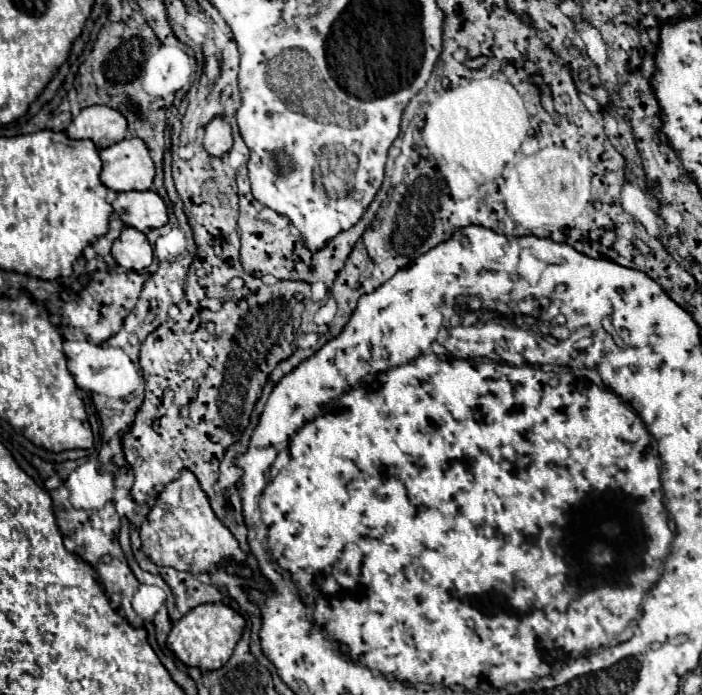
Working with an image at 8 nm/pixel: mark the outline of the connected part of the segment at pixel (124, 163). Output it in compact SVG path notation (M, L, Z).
M141 138L121 140L101 150L103 170L101 182L113 192L149 190L155 176L155 166Z

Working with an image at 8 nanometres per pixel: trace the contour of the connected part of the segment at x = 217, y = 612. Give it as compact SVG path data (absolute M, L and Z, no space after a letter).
M225 604L197 606L189 614L185 614L179 622L173 624L173 630L169 632L169 638L167 638L167 646L185 666L195 666L201 672L217 670L233 654L233 648L241 638L243 626L245 626L245 620Z

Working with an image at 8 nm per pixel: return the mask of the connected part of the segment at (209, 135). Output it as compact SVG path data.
M221 118L213 120L207 128L205 128L205 138L203 138L203 146L209 152L209 156L213 158L223 158L229 150L231 150L231 130L229 124L223 122Z

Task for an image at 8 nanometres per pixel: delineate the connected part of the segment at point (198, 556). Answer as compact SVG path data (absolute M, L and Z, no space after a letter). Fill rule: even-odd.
M183 470L177 480L169 482L159 492L147 520L139 528L139 534L145 556L157 566L171 566L183 572L211 572L221 560L231 558L233 564L227 568L227 572L245 578L251 576L251 570L241 564L245 554L241 552L237 540L215 516L207 494L199 486L195 474L189 470Z

